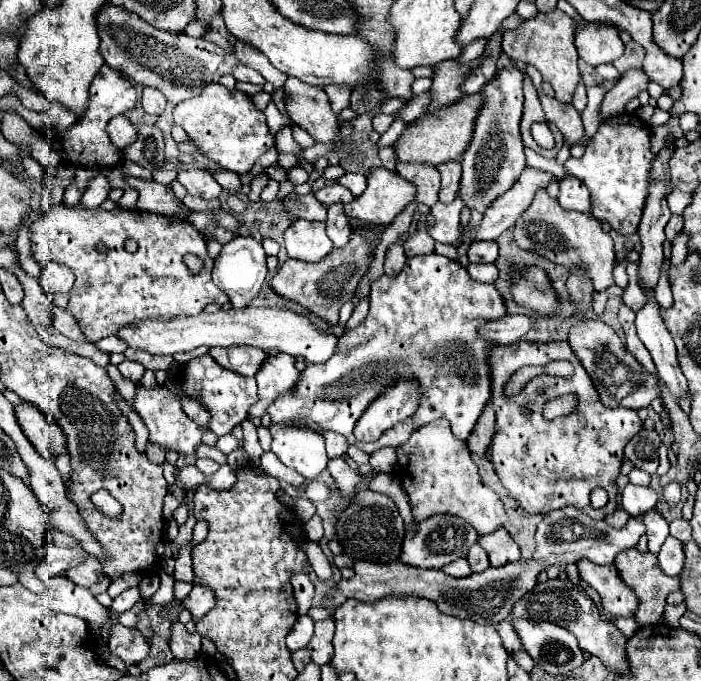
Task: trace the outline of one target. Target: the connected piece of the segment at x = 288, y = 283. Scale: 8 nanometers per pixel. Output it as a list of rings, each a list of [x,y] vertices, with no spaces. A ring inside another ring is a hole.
[[[353,231],[351,241],[345,247],[333,249],[327,257],[323,257],[317,263],[303,263],[297,259],[287,259],[277,271],[277,275],[271,279],[271,287],[279,295],[307,307],[315,315],[335,325],[339,321],[341,305],[355,297],[355,289],[359,281],[363,279],[365,271],[369,269],[373,255],[375,255],[375,245],[367,237],[363,237],[361,231]]]

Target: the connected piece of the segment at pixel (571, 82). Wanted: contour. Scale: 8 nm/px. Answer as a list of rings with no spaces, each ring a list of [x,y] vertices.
[[[555,9],[551,13],[539,13],[537,17],[521,23],[517,29],[503,33],[503,51],[513,61],[523,61],[523,63],[535,65],[541,71],[543,81],[551,83],[551,87],[555,89],[555,99],[559,99],[563,103],[571,103],[573,91],[575,91],[577,83],[581,81],[579,67],[577,67],[579,55],[577,55],[577,49],[573,43],[573,39],[575,39],[573,33],[575,33],[575,23],[561,9]]]

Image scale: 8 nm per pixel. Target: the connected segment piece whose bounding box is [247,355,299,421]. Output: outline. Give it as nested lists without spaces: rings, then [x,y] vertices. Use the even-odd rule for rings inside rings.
[[[269,355],[255,375],[259,387],[259,401],[249,409],[247,419],[263,417],[267,405],[283,391],[291,391],[299,379],[299,371],[295,369],[295,359],[291,355]]]

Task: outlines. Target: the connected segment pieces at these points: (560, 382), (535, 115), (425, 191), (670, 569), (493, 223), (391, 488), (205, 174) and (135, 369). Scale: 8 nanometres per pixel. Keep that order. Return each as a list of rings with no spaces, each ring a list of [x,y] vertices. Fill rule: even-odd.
[[[517,341],[513,345],[497,345],[491,351],[491,403],[497,413],[495,437],[491,441],[489,459],[503,487],[519,501],[527,513],[551,513],[563,507],[577,507],[595,519],[605,519],[617,507],[615,479],[621,473],[623,449],[635,433],[643,427],[637,411],[625,407],[605,407],[593,387],[591,377],[575,357],[567,341],[531,343]],[[565,359],[573,363],[575,373],[571,377],[551,377],[547,373],[531,379],[525,389],[515,397],[505,397],[503,387],[509,377],[525,365],[547,365],[549,361]],[[575,393],[579,407],[575,413],[547,421],[543,417],[543,405],[559,395]],[[523,407],[529,407],[529,415],[523,415]],[[595,487],[603,487],[609,493],[609,503],[603,509],[593,509],[589,495]]]
[[[525,75],[523,93],[525,93],[525,105],[523,105],[523,117],[521,117],[521,137],[523,137],[523,145],[525,145],[525,147],[531,147],[535,153],[539,153],[539,155],[543,155],[543,157],[555,159],[557,153],[559,153],[559,149],[563,147],[563,135],[561,135],[561,131],[559,131],[551,121],[545,119],[543,107],[541,107],[539,95],[537,95],[537,89],[533,87],[529,75]],[[533,123],[547,123],[547,125],[549,125],[549,129],[551,129],[551,133],[553,133],[553,137],[555,137],[555,147],[553,147],[553,149],[549,149],[549,151],[547,151],[547,149],[541,149],[541,147],[533,141],[533,137],[531,137],[531,125],[533,125]]]
[[[397,163],[397,173],[411,181],[417,187],[417,203],[423,203],[427,207],[437,203],[437,193],[439,193],[439,171],[435,169],[435,165],[427,163]]]
[[[669,535],[667,541],[663,543],[657,559],[659,559],[659,567],[661,567],[667,575],[679,575],[681,569],[683,569],[683,561],[685,561],[681,541]]]
[[[525,169],[519,175],[519,181],[515,181],[515,185],[511,189],[507,189],[507,193],[503,193],[503,197],[499,197],[499,201],[495,201],[495,205],[491,205],[491,209],[487,209],[481,223],[477,227],[465,229],[461,233],[459,245],[481,241],[481,239],[495,241],[505,229],[515,225],[517,217],[529,207],[535,191],[541,187],[547,187],[547,183],[551,179],[553,179],[553,175],[549,175],[545,171]]]
[[[379,473],[379,475],[375,475],[375,477],[369,481],[367,487],[369,487],[371,491],[383,493],[383,495],[387,495],[389,499],[393,499],[395,505],[397,505],[399,515],[403,517],[405,527],[411,527],[411,525],[413,525],[413,515],[411,515],[411,511],[409,511],[409,501],[405,499],[407,495],[403,493],[403,489],[399,489],[401,485],[399,485],[397,481],[399,481],[399,477],[397,477],[397,475],[393,477],[393,473]]]
[[[187,169],[179,171],[177,181],[187,189],[189,195],[193,197],[203,197],[203,199],[213,199],[219,197],[221,185],[213,179],[213,175],[205,169]]]
[[[125,359],[123,363],[119,363],[117,369],[123,375],[123,379],[127,379],[127,381],[131,381],[135,385],[139,385],[139,381],[141,381],[141,377],[145,373],[143,365],[139,365],[139,363],[135,363],[135,361],[130,361],[129,359]]]

